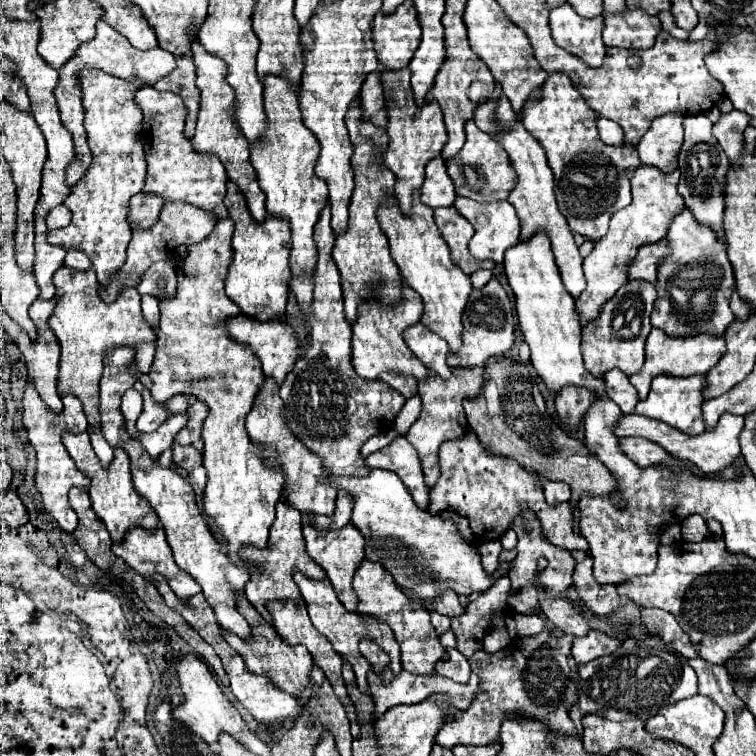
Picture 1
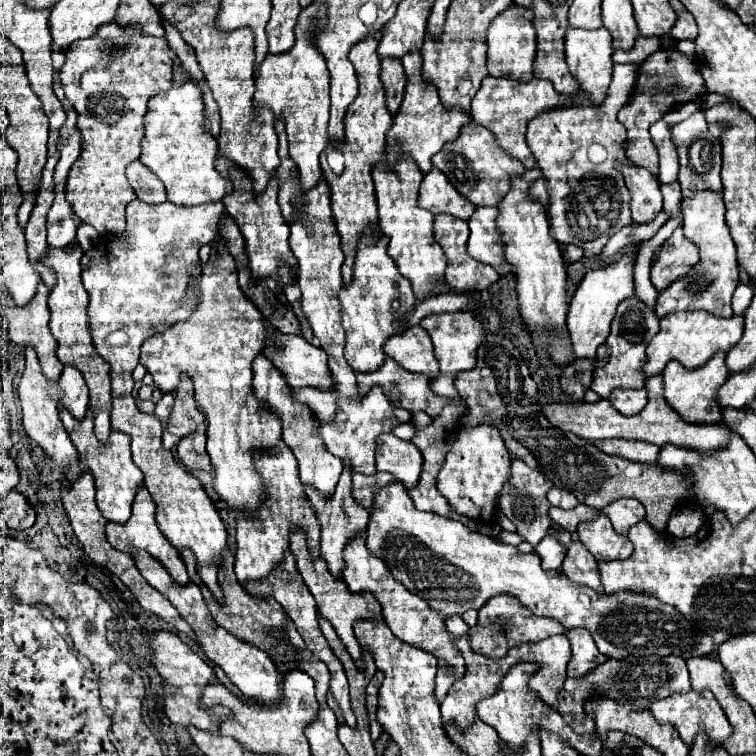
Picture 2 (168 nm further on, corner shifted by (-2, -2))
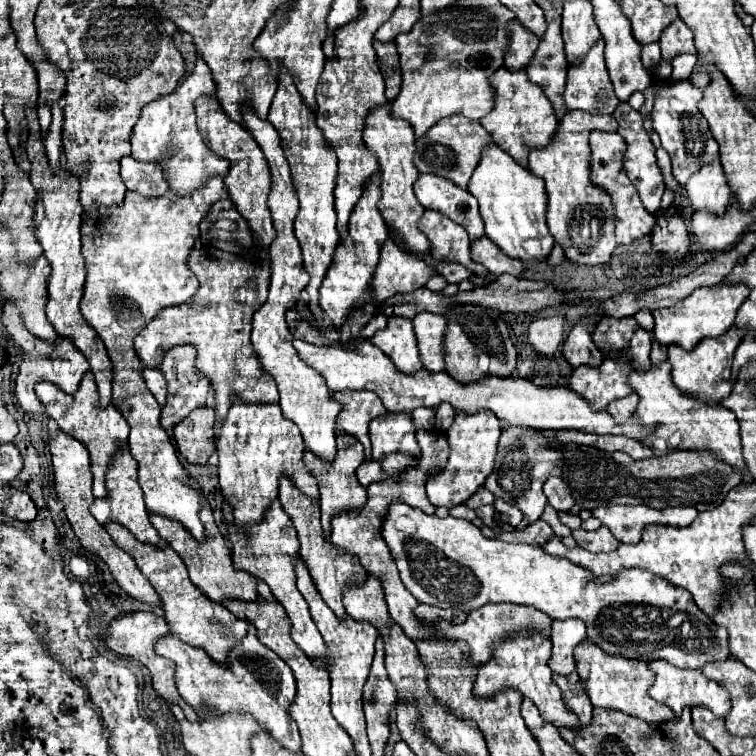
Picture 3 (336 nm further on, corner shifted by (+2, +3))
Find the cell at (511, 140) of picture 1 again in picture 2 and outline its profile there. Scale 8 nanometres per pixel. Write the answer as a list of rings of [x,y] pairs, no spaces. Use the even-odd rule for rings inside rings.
[[[539,177],[531,183],[529,187],[529,197],[539,201],[545,209],[549,209],[549,195],[547,195],[547,179],[545,177]]]

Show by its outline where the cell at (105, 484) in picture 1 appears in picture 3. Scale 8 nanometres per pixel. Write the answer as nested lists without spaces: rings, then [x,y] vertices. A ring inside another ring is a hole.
[[[91,370],[83,376],[77,394],[67,394],[59,390],[59,386],[51,386],[51,382],[37,382],[35,384],[35,394],[43,402],[47,414],[59,424],[59,428],[73,438],[77,438],[91,456],[91,474],[93,474],[93,496],[95,498],[105,498],[107,488],[105,488],[105,472],[109,458],[117,452],[119,446],[127,444],[129,436],[129,426],[125,418],[119,414],[119,410],[109,404],[107,408],[99,406],[99,392],[95,386],[95,376],[91,376]]]

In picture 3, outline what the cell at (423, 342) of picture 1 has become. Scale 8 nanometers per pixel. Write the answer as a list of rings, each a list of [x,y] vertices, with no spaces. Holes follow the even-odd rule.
[[[391,316],[387,328],[377,332],[371,342],[379,346],[401,372],[413,374],[423,368],[417,350],[417,340],[413,334],[413,322],[409,318]]]

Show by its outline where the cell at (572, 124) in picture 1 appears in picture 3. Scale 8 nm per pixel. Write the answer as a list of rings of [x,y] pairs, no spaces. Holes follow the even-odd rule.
[[[569,110],[557,126],[551,144],[545,150],[533,150],[529,154],[529,170],[543,178],[549,196],[547,202],[547,226],[555,242],[563,248],[565,258],[575,264],[597,266],[609,264],[615,250],[615,220],[613,206],[607,192],[589,182],[589,132],[617,132],[613,116],[593,116],[583,110]]]

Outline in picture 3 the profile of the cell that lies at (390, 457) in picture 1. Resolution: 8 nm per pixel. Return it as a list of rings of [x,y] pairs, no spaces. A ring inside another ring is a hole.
[[[383,414],[369,424],[371,438],[371,454],[373,460],[381,460],[391,452],[405,452],[411,456],[419,456],[421,450],[415,440],[415,424],[411,414]]]

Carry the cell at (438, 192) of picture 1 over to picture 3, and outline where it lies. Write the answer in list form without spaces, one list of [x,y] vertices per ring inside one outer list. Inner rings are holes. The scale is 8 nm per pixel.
[[[421,174],[415,182],[415,196],[423,208],[437,210],[463,226],[471,242],[485,236],[483,220],[477,210],[477,200],[467,190],[451,184],[447,178]]]

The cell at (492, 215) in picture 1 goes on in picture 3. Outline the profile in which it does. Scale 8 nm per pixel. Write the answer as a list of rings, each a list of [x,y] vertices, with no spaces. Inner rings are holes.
[[[481,238],[481,240],[471,244],[471,258],[475,262],[483,264],[495,276],[499,276],[499,274],[513,274],[515,278],[521,278],[523,270],[525,270],[523,262],[505,256],[499,250],[499,246],[495,246],[489,238]]]

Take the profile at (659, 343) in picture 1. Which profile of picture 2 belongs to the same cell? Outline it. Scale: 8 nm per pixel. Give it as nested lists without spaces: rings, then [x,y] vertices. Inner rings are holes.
[[[683,311],[667,315],[661,319],[659,333],[647,345],[647,363],[643,373],[647,379],[659,375],[669,361],[679,361],[685,369],[703,367],[715,353],[727,353],[739,341],[739,335],[743,335],[743,317],[739,315],[733,315],[731,319],[721,319],[705,311]]]

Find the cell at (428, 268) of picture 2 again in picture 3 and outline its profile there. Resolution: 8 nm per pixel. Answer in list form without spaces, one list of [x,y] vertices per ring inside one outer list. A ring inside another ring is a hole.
[[[391,104],[375,106],[371,114],[367,114],[365,130],[363,130],[365,146],[377,156],[381,166],[381,200],[379,210],[387,222],[387,226],[399,234],[403,234],[405,244],[413,254],[427,254],[431,252],[427,236],[417,228],[417,220],[423,216],[425,208],[413,194],[413,184],[419,172],[413,166],[413,152],[415,152],[415,134],[409,122],[391,118]]]

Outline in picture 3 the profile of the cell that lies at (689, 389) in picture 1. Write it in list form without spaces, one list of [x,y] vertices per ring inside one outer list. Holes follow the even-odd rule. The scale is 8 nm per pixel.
[[[731,326],[723,336],[719,338],[703,338],[695,350],[679,350],[679,346],[669,346],[669,362],[673,364],[673,382],[679,386],[679,390],[705,400],[705,402],[721,402],[727,398],[733,390],[731,382],[731,364],[733,364],[733,352],[743,340],[743,334]]]

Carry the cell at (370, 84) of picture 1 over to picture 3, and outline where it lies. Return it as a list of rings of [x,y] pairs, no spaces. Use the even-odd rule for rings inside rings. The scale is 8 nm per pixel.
[[[375,40],[375,50],[377,50],[377,62],[381,68],[381,74],[385,76],[385,96],[389,102],[393,102],[401,90],[401,68],[399,68],[399,54],[395,42],[377,42]]]

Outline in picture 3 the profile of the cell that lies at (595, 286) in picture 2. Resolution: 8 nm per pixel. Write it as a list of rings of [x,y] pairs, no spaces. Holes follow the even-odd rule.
[[[591,316],[585,318],[581,324],[577,324],[571,334],[567,336],[565,344],[563,344],[563,358],[571,364],[571,368],[579,368],[579,366],[591,366],[597,368],[603,362],[603,354],[599,352],[599,348],[593,344],[591,334],[589,334],[589,326],[595,324],[599,320],[599,316]]]

